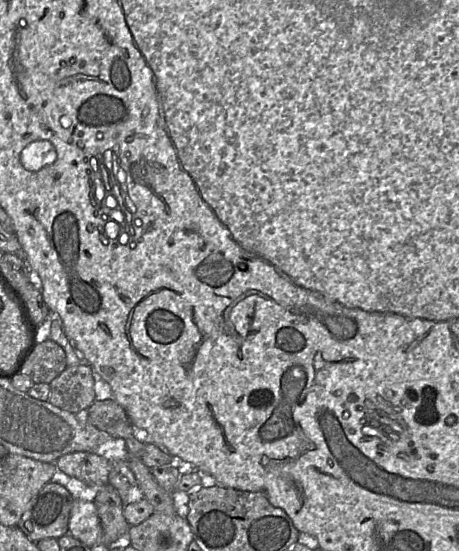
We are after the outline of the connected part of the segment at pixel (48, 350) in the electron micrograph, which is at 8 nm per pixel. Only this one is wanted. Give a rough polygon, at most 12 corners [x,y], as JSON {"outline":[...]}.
{"outline":[[39,341],[21,373],[50,384],[66,367],[64,349]]}

